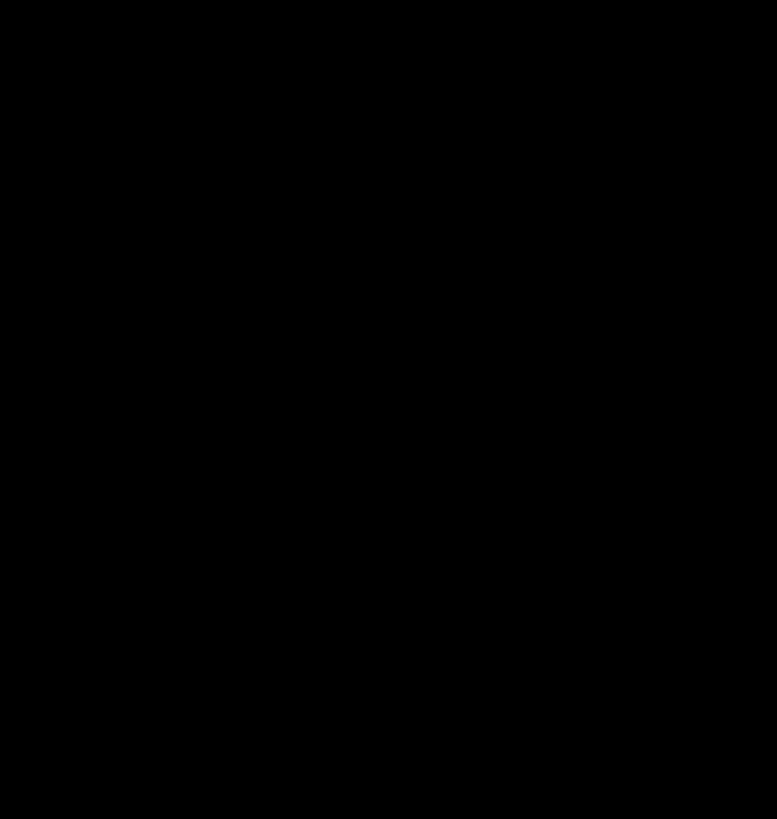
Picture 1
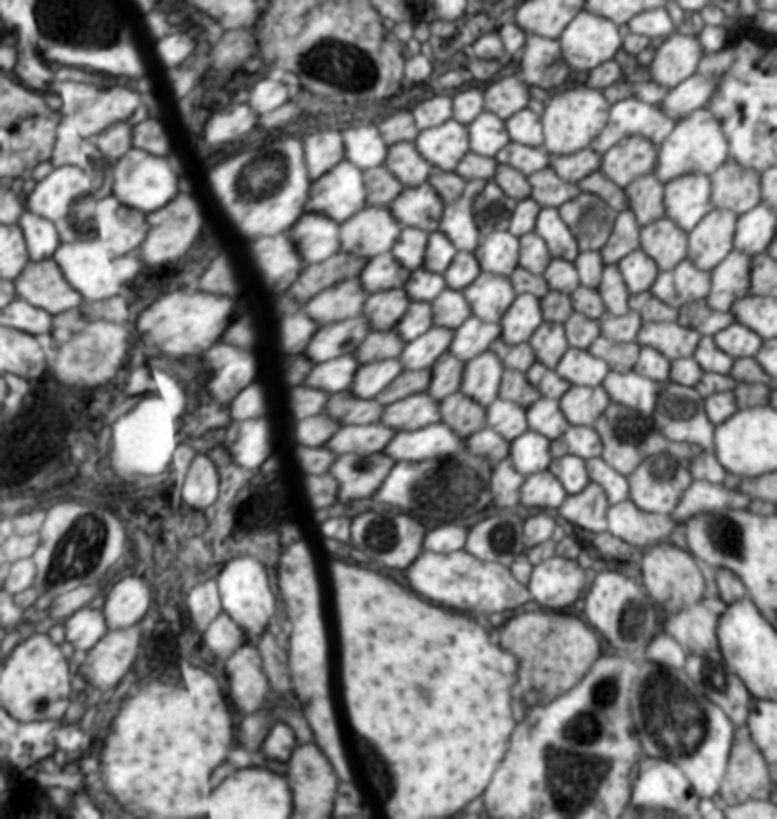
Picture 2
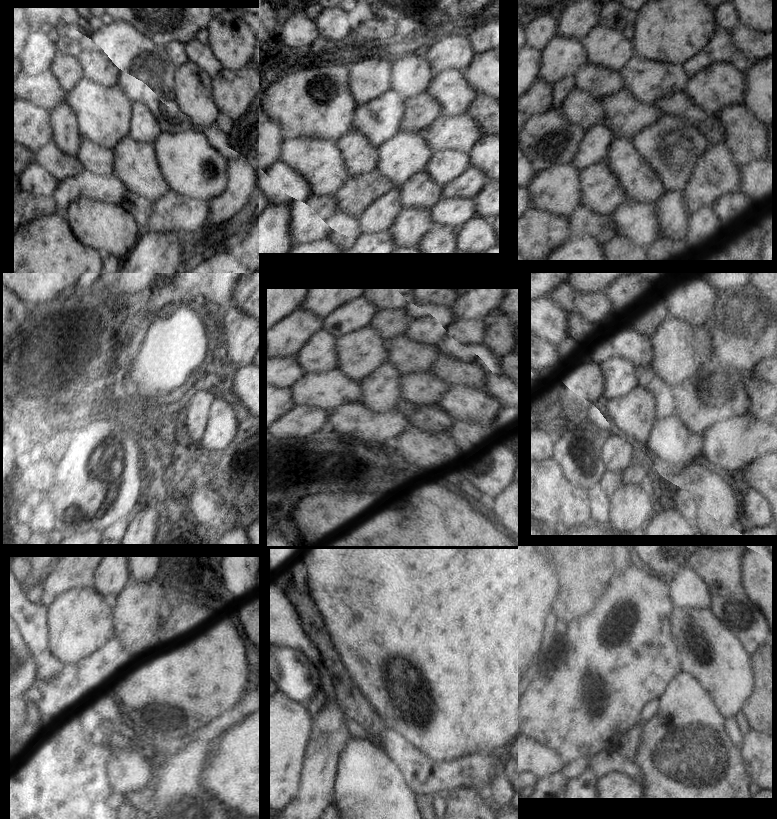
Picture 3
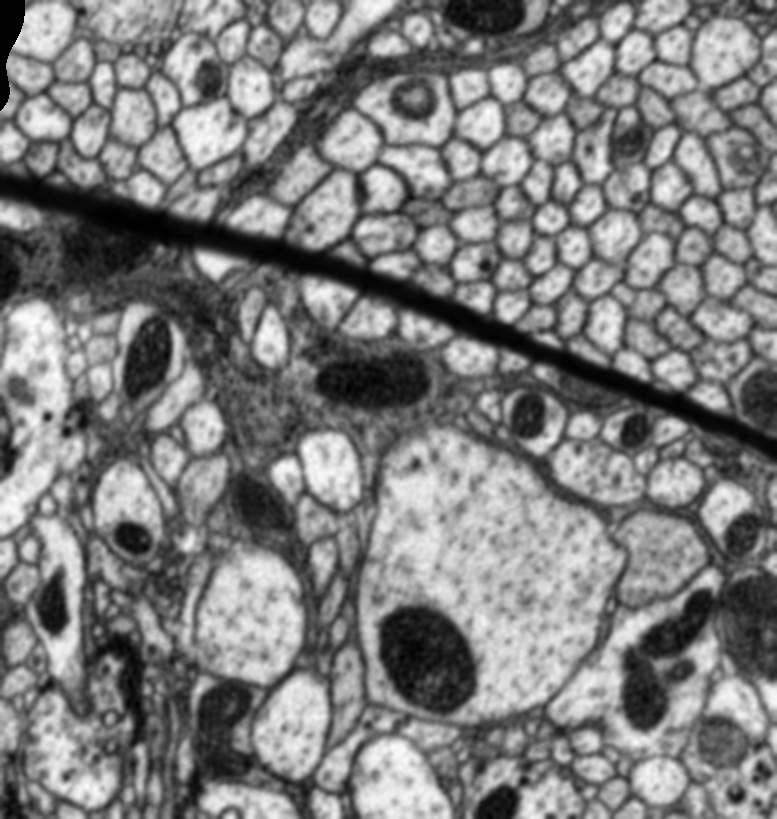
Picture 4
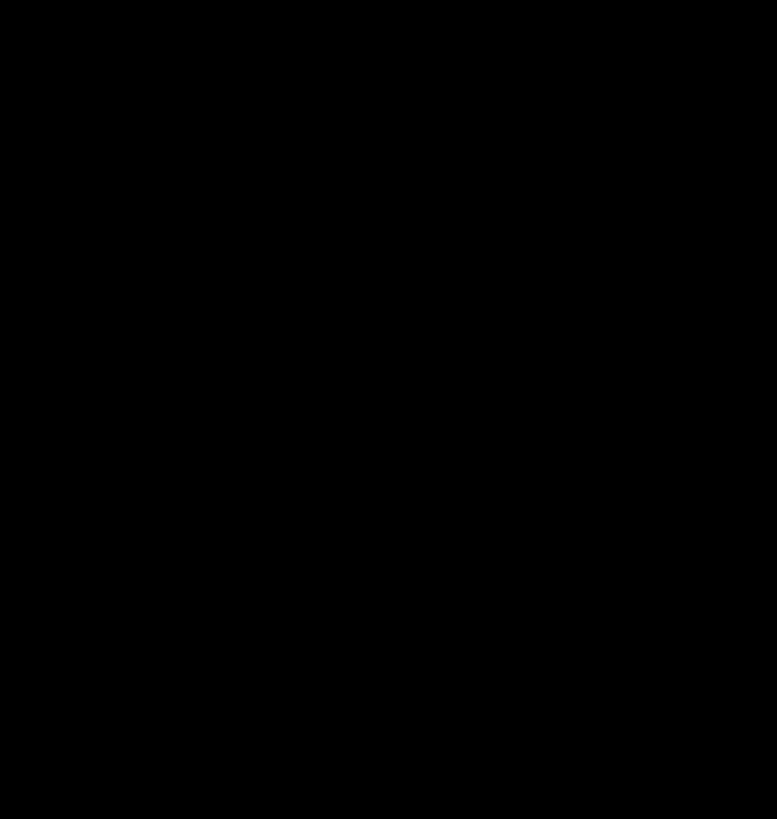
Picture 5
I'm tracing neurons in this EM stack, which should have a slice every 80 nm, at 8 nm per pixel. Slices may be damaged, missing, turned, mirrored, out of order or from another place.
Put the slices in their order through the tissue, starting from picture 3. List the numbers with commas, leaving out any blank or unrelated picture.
3, 2, 4

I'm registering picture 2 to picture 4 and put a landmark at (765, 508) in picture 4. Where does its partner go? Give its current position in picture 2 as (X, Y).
(646, 589)

